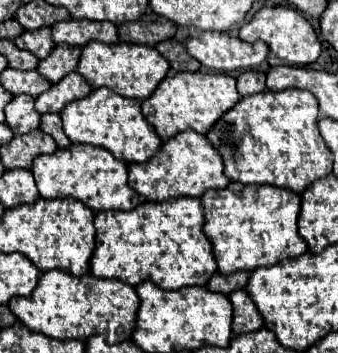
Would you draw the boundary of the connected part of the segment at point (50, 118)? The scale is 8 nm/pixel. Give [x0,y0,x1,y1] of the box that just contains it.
[41,115,71,149]

